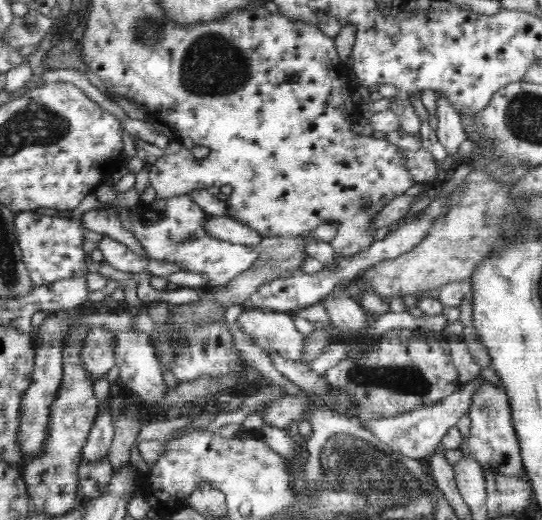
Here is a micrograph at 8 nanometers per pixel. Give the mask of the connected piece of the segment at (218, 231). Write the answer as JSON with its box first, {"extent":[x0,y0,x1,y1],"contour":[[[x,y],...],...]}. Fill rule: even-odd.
{"extent":[203,215,263,246],"contour":[[[207,215],[206,222],[203,224],[206,227],[206,233],[210,233],[210,237],[227,240],[232,244],[258,246],[263,239],[257,230],[234,220],[232,216]]]}

